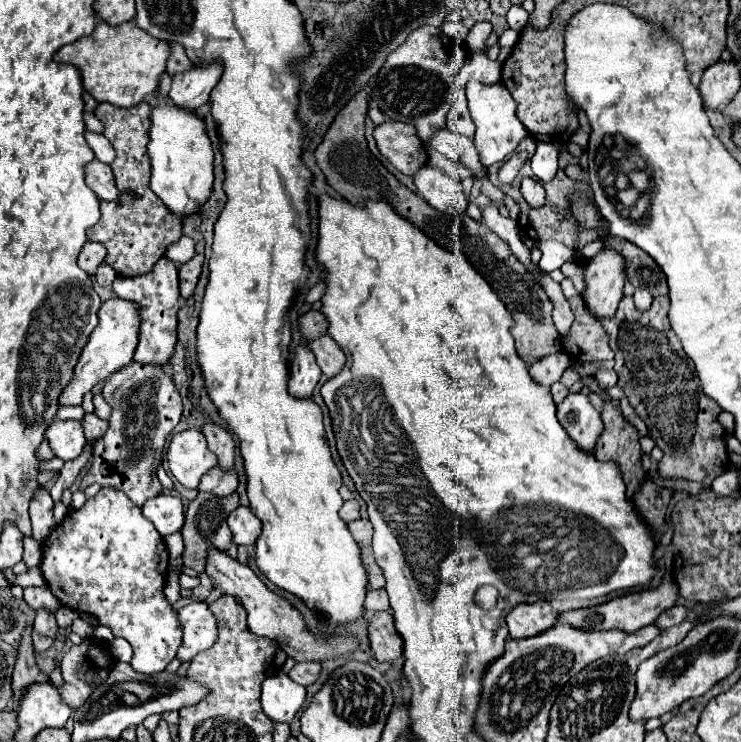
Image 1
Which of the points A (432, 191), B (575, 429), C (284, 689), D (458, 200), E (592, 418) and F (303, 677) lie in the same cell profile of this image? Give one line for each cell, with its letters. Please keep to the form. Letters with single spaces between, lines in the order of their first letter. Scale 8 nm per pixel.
A D
B E
C
F

